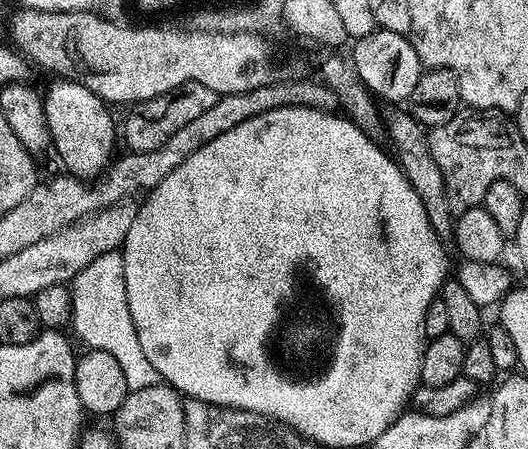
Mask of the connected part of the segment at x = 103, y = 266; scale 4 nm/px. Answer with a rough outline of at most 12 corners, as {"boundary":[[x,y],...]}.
{"boundary":[[111,250],[72,279],[71,329],[110,352],[129,391],[160,373],[146,360]]}

